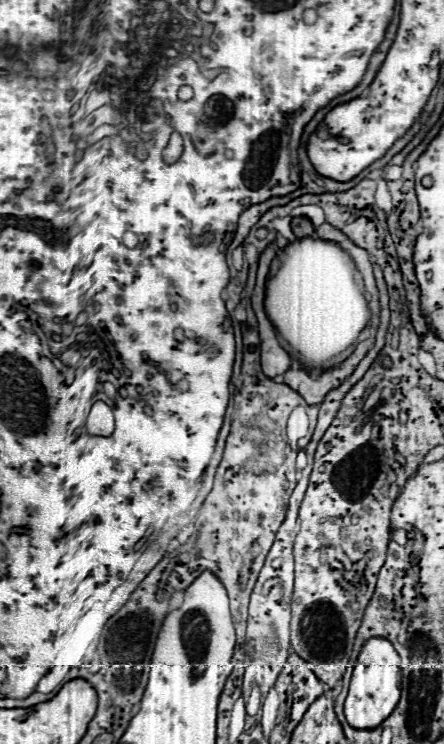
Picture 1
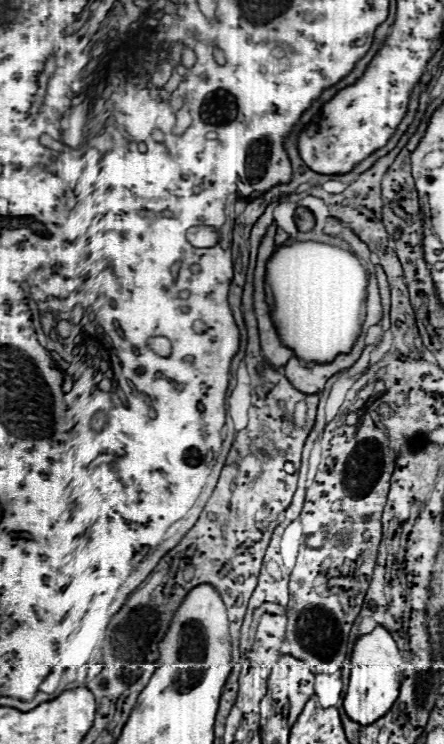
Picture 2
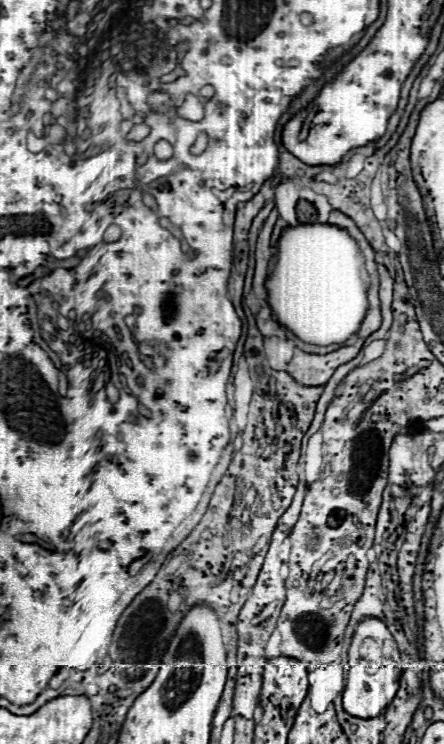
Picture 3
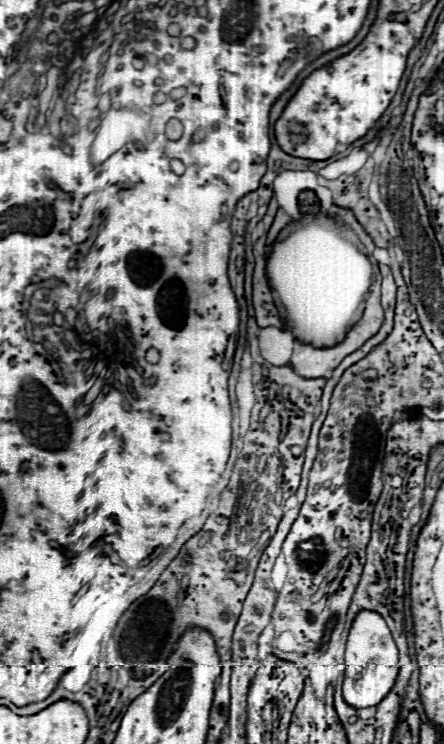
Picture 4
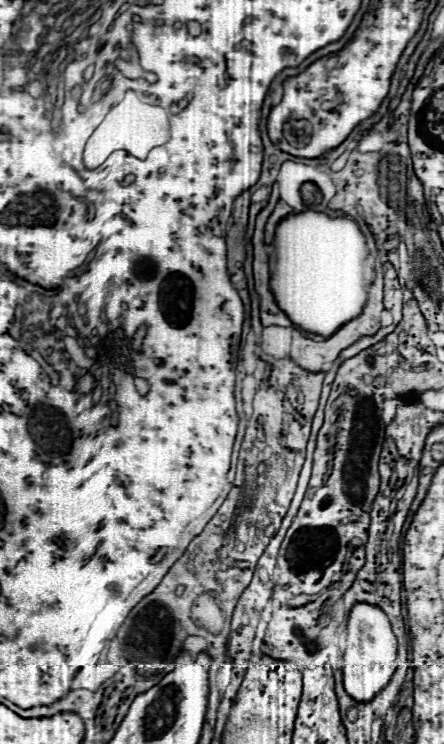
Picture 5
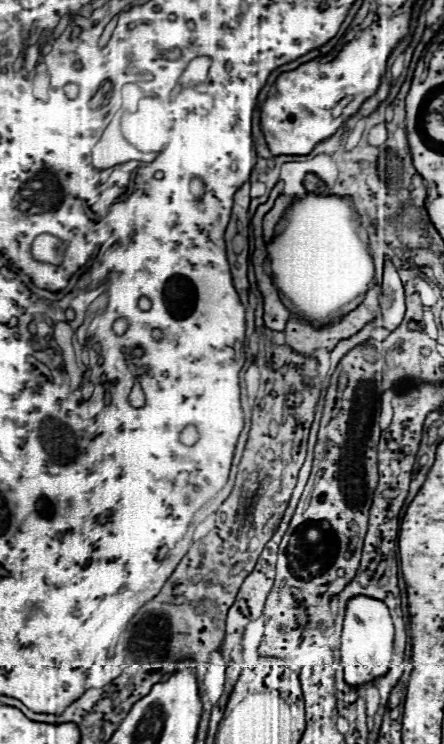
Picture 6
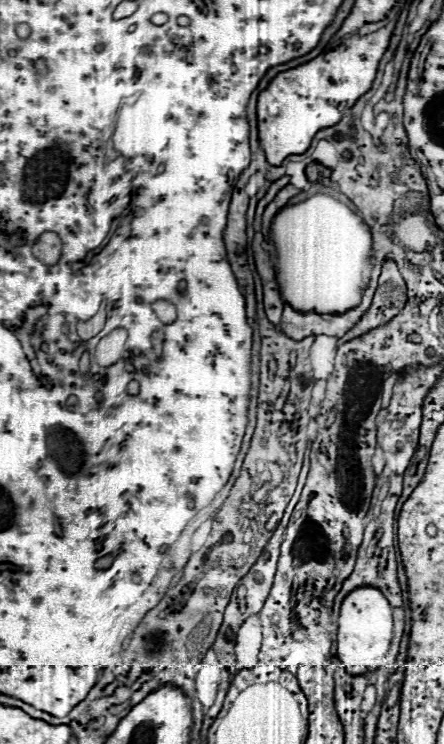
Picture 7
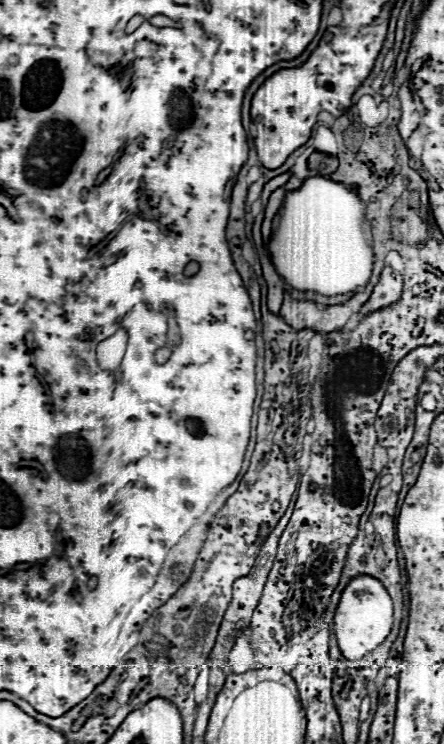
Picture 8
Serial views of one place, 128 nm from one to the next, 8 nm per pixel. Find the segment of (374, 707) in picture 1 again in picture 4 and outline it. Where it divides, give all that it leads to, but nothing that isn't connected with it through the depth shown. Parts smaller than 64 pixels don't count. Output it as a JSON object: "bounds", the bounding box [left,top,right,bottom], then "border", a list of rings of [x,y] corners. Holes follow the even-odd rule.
{"bounds":[344,610,398,708],"border":[[[362,610],[352,622],[346,644],[346,676],[344,676],[344,700],[352,708],[378,706],[392,690],[398,676],[398,648],[384,618],[376,612]]]}

